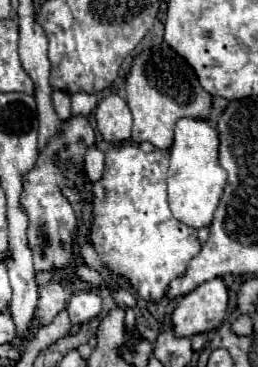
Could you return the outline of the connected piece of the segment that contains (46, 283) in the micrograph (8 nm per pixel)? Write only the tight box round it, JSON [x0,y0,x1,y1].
[37,272,69,324]

